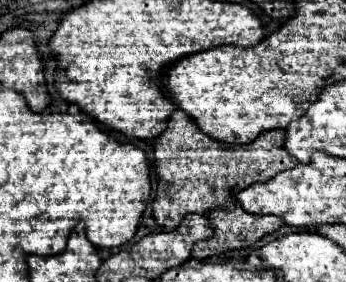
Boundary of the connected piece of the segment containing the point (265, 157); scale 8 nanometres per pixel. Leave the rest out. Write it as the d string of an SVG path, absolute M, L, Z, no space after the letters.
M175 111L169 119L169 127L155 143L155 159L157 159L157 175L159 189L153 201L153 217L163 231L173 231L189 213L199 213L211 217L215 225L215 235L209 239L207 247L201 247L193 259L209 259L213 255L221 255L235 249L247 249L265 235L277 231L283 221L279 217L255 217L243 211L237 201L237 191L253 185L265 183L281 171L295 167L299 161L283 149L285 131L265 131L253 143L247 145L227 145L205 135L197 123L185 111Z

